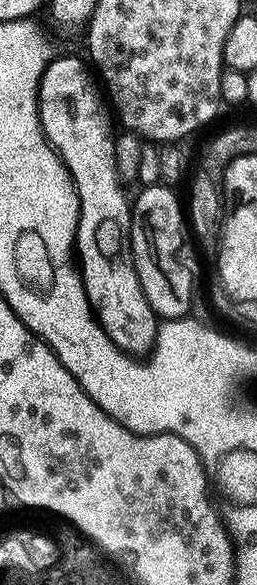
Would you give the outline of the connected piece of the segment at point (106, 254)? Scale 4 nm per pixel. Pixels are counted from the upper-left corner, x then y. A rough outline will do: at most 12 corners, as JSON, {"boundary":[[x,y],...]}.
{"boundary":[[87,62],[38,85],[46,140],[78,193],[76,265],[117,349],[160,321],[128,252],[115,122]]}

